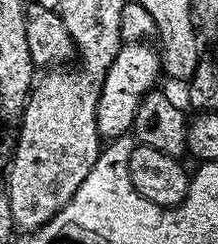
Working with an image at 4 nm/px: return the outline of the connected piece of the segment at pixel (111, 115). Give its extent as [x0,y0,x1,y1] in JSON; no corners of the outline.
[96,42,162,140]

